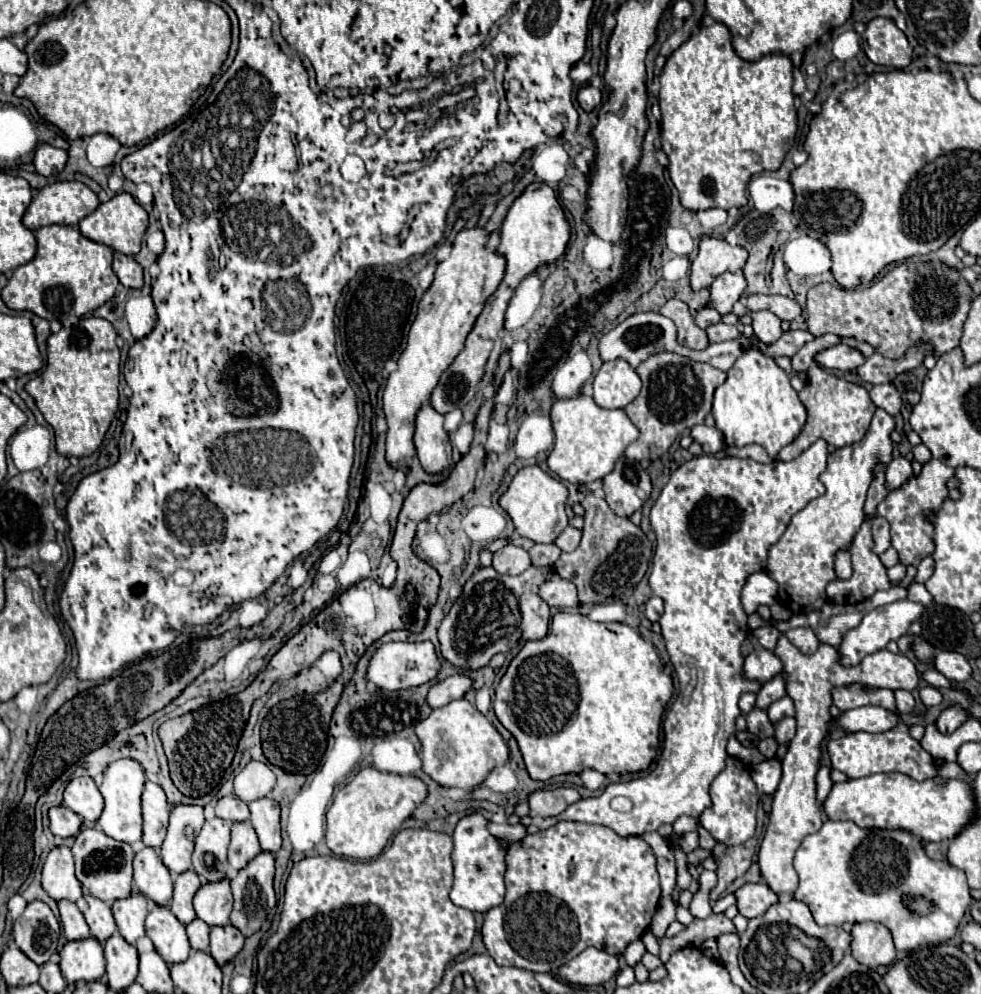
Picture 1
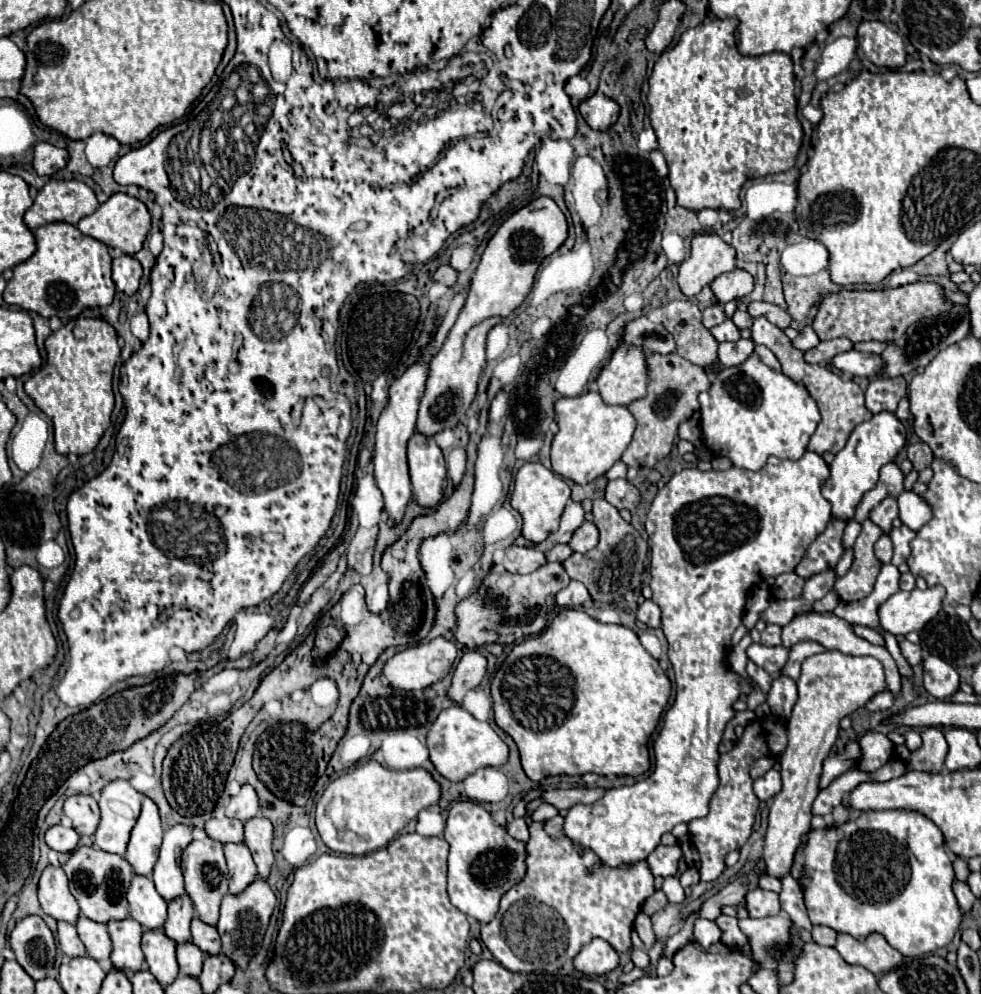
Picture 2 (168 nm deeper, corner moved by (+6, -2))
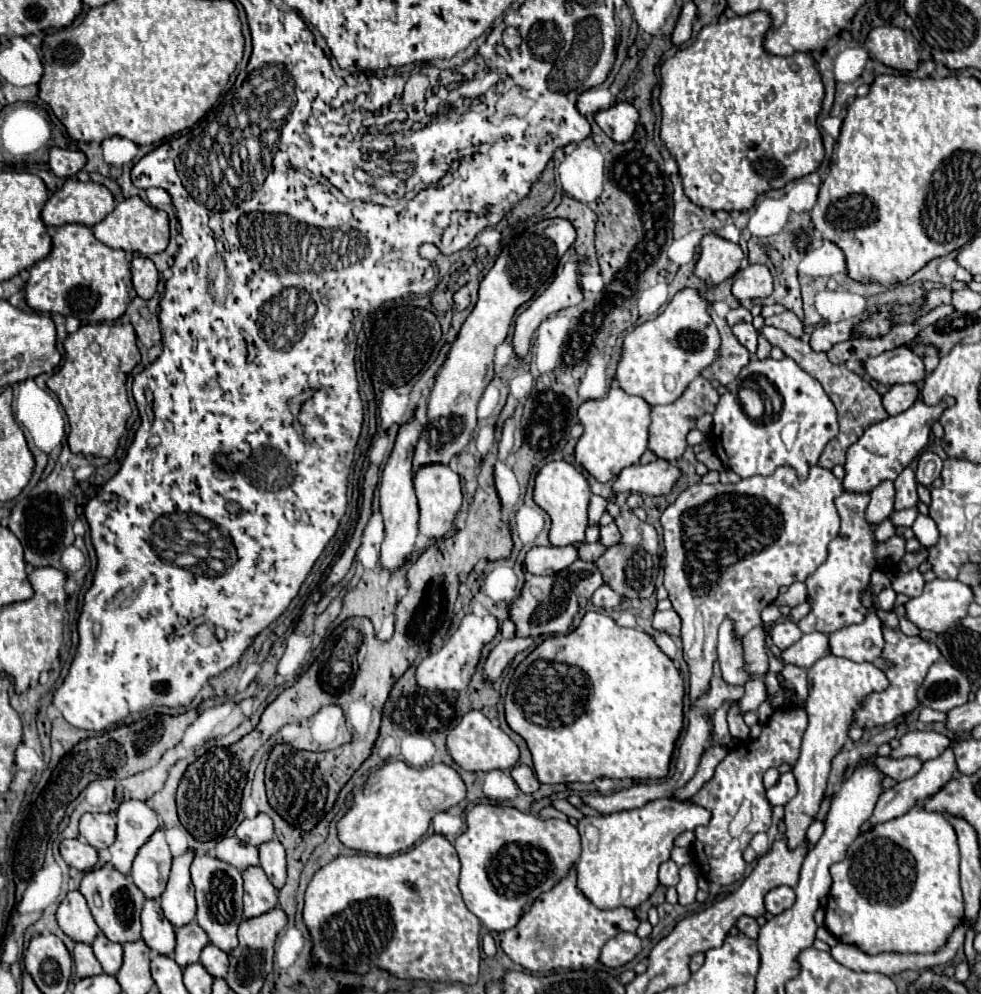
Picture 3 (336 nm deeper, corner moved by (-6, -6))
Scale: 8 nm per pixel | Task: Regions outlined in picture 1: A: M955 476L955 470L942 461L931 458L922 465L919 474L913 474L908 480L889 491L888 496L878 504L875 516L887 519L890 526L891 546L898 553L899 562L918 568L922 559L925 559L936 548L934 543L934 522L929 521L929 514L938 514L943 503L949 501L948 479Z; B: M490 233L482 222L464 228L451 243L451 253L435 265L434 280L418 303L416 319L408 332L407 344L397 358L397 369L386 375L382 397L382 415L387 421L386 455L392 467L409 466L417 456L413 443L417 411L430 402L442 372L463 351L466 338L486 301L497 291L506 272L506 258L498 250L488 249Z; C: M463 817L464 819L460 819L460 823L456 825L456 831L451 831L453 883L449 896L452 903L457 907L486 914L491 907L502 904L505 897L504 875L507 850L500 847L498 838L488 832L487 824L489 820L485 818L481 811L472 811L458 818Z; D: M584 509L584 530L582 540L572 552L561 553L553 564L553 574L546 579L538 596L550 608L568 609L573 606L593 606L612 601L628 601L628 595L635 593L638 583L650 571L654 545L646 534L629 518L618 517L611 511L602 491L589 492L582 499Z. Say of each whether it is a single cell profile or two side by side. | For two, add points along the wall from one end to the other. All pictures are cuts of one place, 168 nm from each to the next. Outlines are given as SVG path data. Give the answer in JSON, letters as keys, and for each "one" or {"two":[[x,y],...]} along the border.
{"A":"one","B":"one","C":"one","D":{"two":[[553,573],[565,578],[575,587],[579,604]]}}

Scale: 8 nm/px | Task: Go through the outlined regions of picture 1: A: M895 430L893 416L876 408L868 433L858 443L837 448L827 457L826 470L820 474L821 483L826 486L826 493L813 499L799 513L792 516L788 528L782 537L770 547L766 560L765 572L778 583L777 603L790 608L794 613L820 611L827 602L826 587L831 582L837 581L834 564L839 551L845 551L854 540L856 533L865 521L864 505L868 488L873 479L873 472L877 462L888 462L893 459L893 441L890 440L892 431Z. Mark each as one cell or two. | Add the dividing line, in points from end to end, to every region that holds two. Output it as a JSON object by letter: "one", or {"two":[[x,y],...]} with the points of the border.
{"A":"one"}

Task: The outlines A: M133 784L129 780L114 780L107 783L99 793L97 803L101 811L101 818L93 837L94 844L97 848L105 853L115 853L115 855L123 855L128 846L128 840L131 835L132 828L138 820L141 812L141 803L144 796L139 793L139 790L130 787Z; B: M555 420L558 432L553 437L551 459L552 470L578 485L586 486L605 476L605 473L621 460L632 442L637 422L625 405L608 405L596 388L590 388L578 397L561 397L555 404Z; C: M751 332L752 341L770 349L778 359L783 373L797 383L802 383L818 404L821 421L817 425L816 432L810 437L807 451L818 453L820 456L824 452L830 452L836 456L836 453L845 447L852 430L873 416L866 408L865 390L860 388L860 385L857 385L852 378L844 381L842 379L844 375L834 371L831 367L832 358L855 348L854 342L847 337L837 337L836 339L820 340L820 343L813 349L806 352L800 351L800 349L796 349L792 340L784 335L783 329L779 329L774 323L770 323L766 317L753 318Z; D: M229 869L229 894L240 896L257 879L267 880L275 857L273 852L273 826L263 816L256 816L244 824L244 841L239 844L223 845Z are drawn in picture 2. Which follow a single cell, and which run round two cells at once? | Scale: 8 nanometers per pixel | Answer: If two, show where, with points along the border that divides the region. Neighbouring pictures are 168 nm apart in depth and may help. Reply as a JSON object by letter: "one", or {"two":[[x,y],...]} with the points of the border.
{"A":"one","B":"one","C":{"two":[[805,352],[803,358],[807,362],[828,365],[830,367]]},"D":{"two":[[243,841],[243,844],[251,854],[259,878]]}}

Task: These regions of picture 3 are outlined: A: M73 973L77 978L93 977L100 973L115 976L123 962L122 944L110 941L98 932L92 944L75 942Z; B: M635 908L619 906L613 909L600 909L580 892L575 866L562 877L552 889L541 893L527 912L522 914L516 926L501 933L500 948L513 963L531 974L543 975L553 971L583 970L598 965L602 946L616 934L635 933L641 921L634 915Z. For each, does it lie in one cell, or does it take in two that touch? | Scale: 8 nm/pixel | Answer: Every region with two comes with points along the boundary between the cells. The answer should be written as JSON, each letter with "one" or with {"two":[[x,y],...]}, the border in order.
{"A":{"two":[[91,944],[93,955],[103,971]]},"B":"one"}

